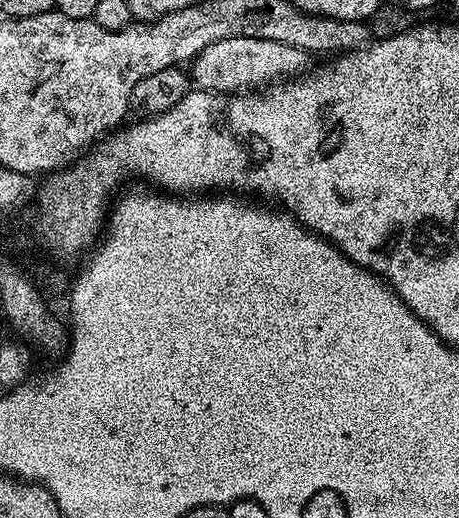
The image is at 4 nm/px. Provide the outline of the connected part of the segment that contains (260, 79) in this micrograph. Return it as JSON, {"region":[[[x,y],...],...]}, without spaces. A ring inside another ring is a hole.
{"region":[[[229,37],[208,43],[208,47],[204,47],[204,51],[194,57],[188,73],[197,88],[208,89],[212,93],[242,95],[305,74],[306,61],[308,55],[303,49],[297,49],[288,43],[276,43],[276,39]]]}

